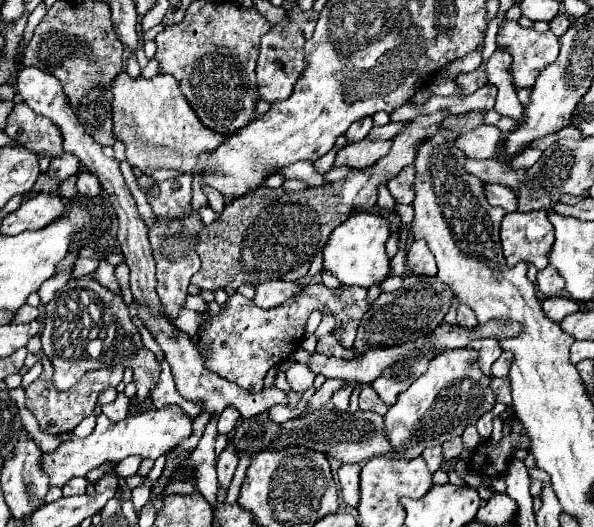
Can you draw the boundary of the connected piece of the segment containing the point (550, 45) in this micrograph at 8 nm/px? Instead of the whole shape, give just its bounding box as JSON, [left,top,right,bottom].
[496,20,558,88]

